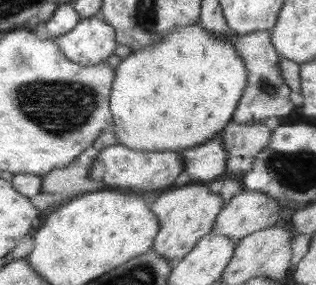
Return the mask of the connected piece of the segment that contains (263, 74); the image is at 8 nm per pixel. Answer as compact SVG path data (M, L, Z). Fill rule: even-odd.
M256 31L234 38L234 48L244 60L248 70L248 83L233 113L236 123L264 122L268 117L286 117L292 113L294 104L290 102L290 87L281 76L279 63L281 57L272 44L271 31Z

